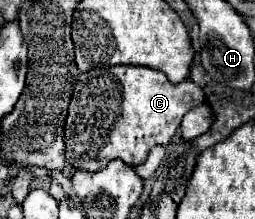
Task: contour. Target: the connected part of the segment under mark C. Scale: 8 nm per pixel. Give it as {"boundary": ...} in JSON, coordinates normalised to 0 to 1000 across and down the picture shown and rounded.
{"boundary":[[[400,301],[322,329],[251,575],[259,740],[329,785],[384,785],[447,721],[510,758],[565,749],[588,676],[659,658],[722,521],[792,475],[808,438],[753,365],[682,393],[627,320],[573,301]]]}

